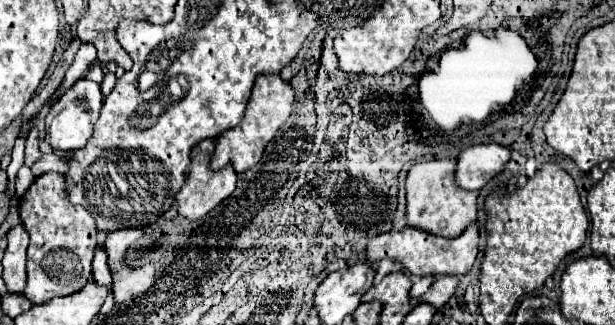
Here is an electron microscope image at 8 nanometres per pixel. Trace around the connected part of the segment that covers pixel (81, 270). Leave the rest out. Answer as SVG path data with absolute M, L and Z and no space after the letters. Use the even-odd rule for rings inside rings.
M46 172L38 176L32 186L26 190L26 194L20 200L20 218L22 224L30 236L30 246L28 246L28 284L24 288L24 296L32 304L44 304L56 296L68 296L84 288L84 284L92 276L92 258L94 258L94 248L96 248L96 222L90 212L82 206L74 206L66 198L64 190L64 176L58 172Z

